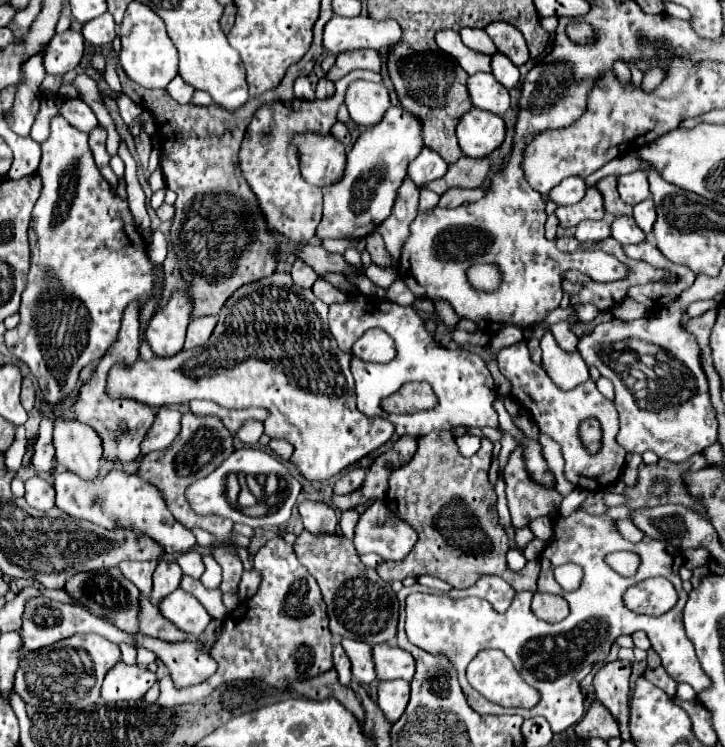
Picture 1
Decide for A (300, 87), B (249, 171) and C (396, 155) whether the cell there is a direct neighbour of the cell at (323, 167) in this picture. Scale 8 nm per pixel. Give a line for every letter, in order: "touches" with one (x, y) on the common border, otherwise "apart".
A: apart
B: touches (298, 154)
C: touches (343, 170)

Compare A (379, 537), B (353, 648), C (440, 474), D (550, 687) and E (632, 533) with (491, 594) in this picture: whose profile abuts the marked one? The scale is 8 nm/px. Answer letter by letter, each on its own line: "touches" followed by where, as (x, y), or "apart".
A: apart
B: apart
C: touches (499, 577)
D: touches (487, 601)
E: apart

